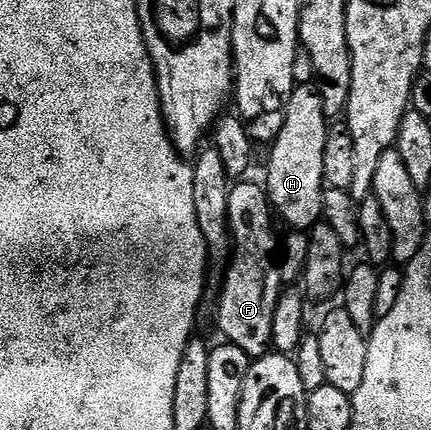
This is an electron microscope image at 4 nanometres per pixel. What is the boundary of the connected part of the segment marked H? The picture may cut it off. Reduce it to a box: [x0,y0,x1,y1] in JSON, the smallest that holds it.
[268,86,329,232]

